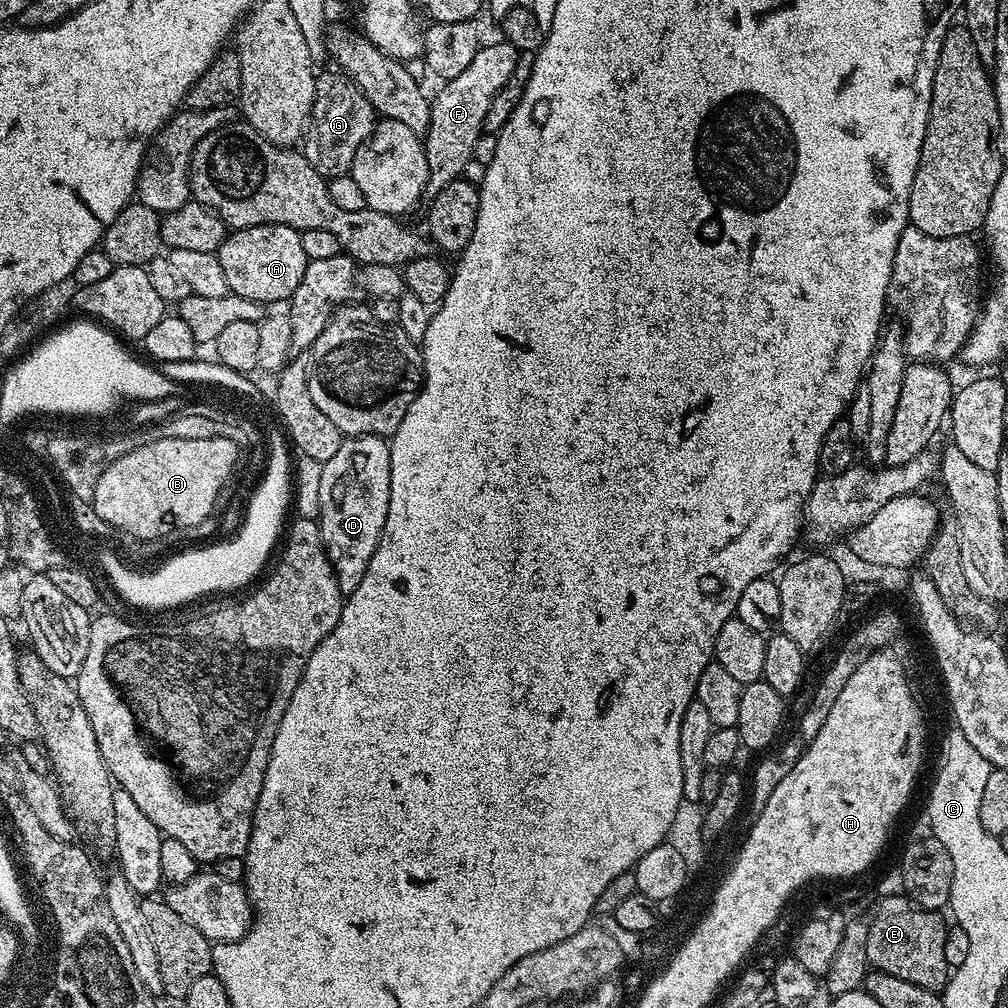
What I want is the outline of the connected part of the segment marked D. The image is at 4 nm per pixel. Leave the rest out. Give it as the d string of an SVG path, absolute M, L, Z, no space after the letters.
M349 436L341 439L338 454L323 461L320 499L320 537L336 572L340 591L358 590L370 558L386 526L390 506L390 450L383 436Z

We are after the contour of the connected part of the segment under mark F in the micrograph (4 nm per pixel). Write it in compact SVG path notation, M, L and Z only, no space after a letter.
M507 42L500 44L485 43L474 54L474 62L458 74L458 78L443 81L440 93L431 97L431 110L428 131L422 136L426 158L428 159L428 185L424 187L425 197L431 198L450 182L463 177L463 168L472 159L474 146L484 132L486 110L498 90L514 74L518 51Z

